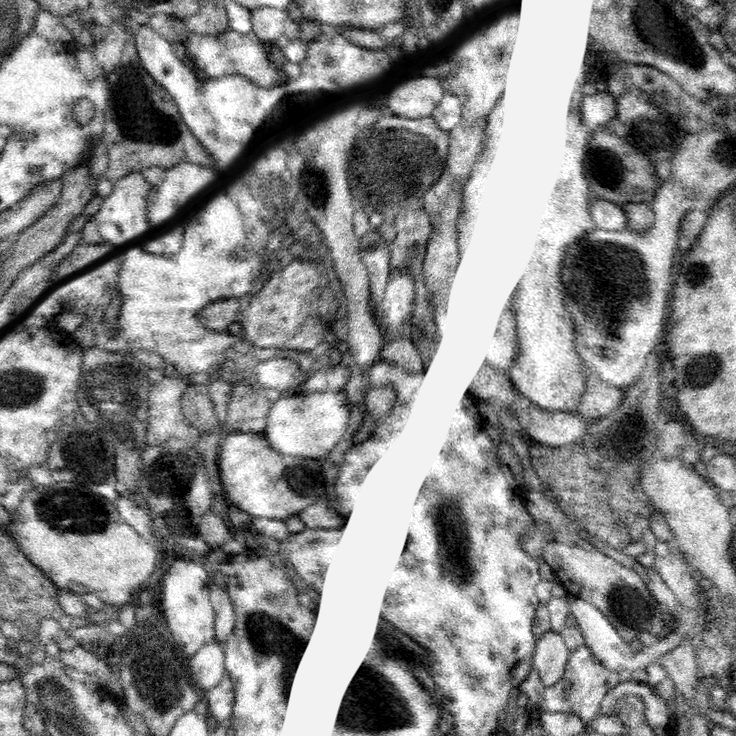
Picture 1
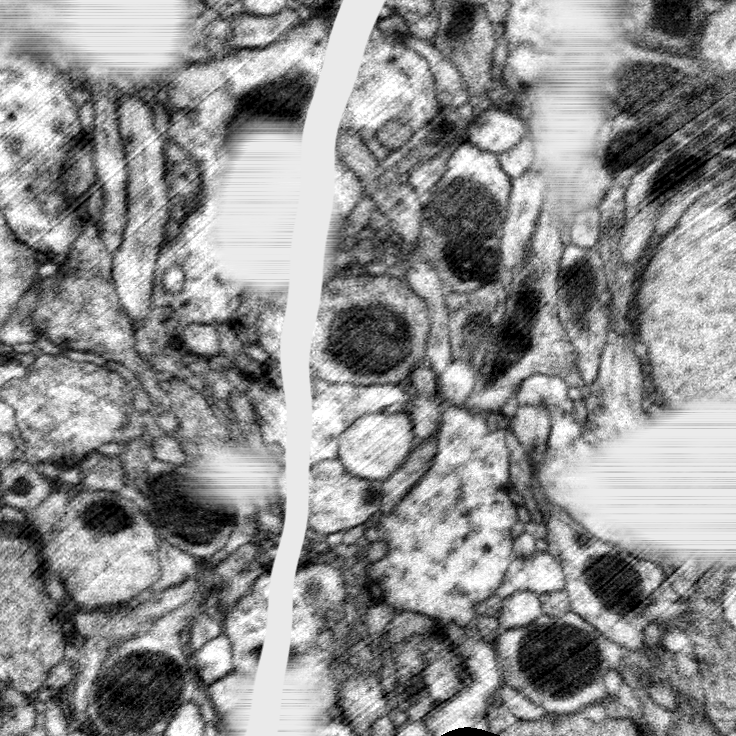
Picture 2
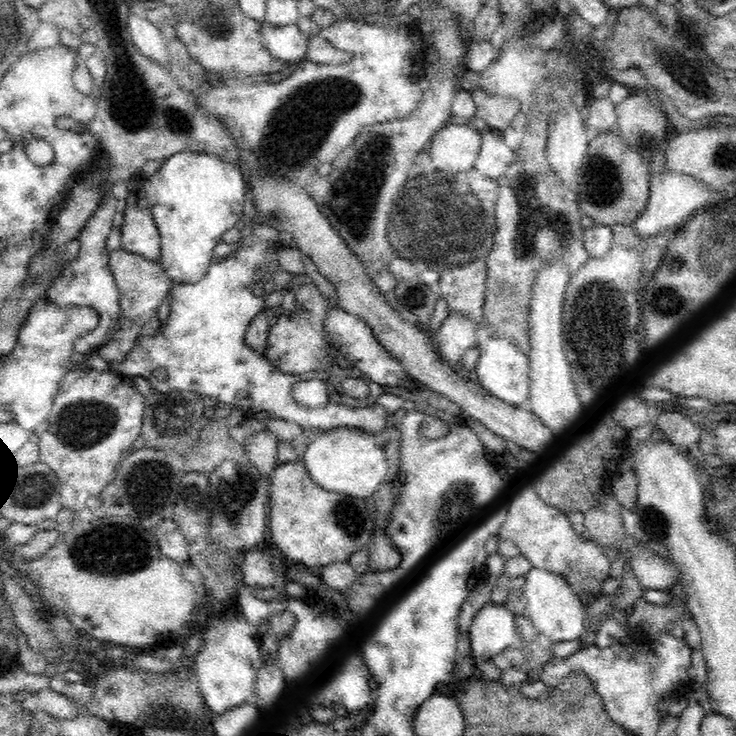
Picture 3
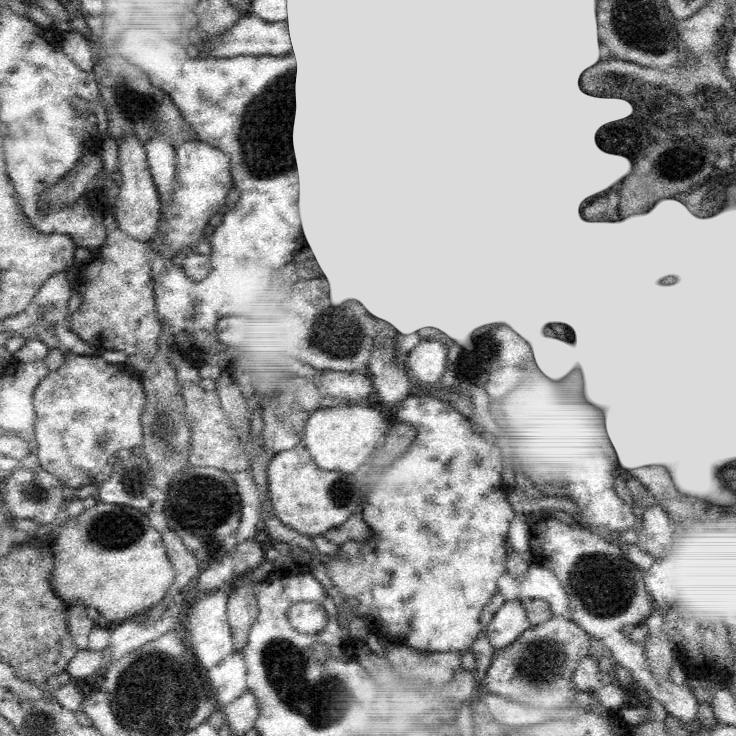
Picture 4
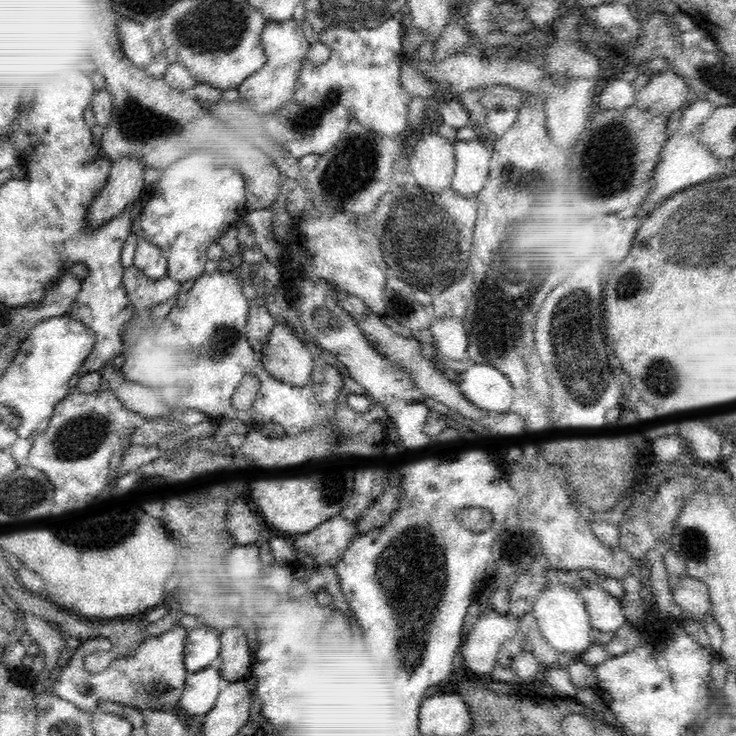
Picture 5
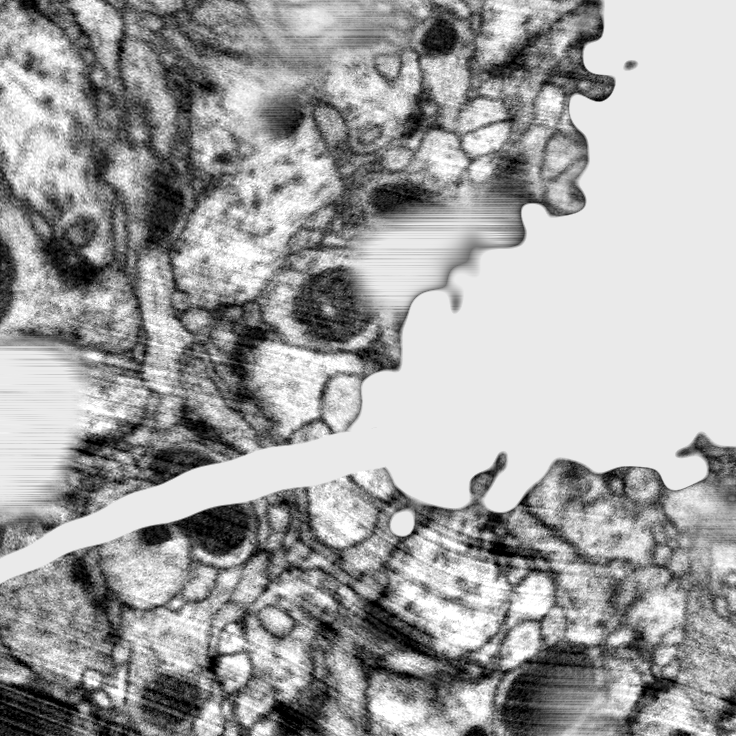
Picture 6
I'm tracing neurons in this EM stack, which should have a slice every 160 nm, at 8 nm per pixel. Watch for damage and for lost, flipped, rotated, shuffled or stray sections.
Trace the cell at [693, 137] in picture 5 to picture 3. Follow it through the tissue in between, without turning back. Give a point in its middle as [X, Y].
[673, 197]

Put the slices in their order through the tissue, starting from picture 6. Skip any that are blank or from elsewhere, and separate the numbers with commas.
6, 2, 4, 1, 3, 5

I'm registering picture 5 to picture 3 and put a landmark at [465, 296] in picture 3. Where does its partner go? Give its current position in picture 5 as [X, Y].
[453, 318]

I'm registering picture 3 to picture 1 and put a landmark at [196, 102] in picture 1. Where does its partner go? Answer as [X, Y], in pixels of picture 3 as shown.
[199, 90]

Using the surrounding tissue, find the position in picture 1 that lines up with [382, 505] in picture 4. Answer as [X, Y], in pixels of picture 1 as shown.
[353, 488]

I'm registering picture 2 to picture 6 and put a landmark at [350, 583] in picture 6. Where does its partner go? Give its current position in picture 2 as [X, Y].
[356, 554]

